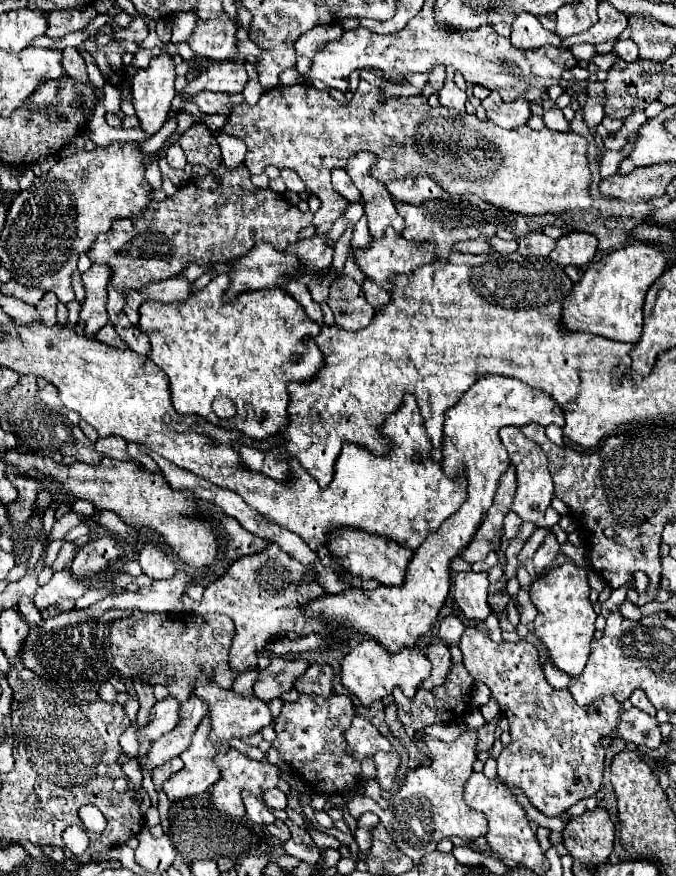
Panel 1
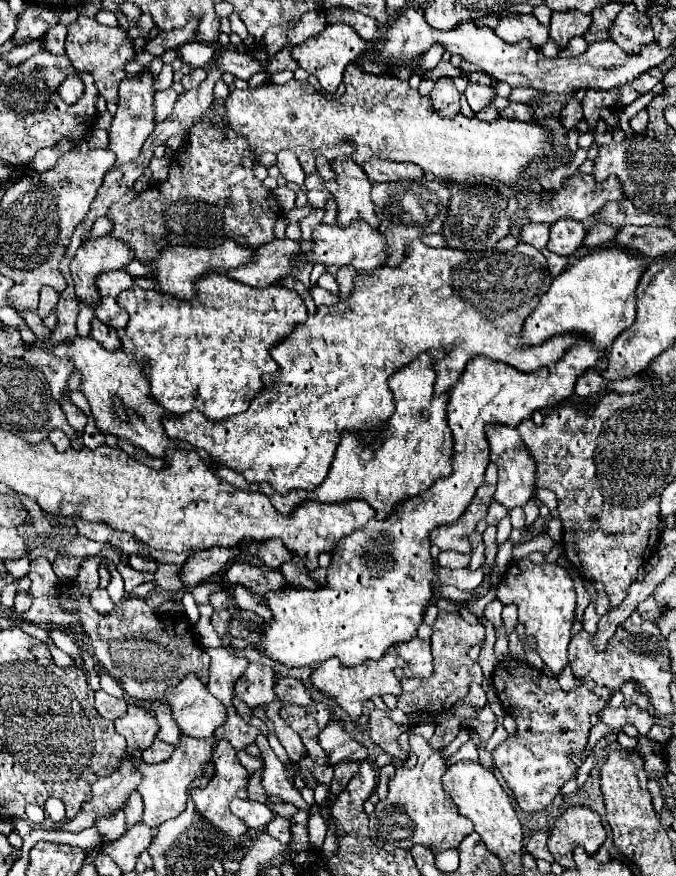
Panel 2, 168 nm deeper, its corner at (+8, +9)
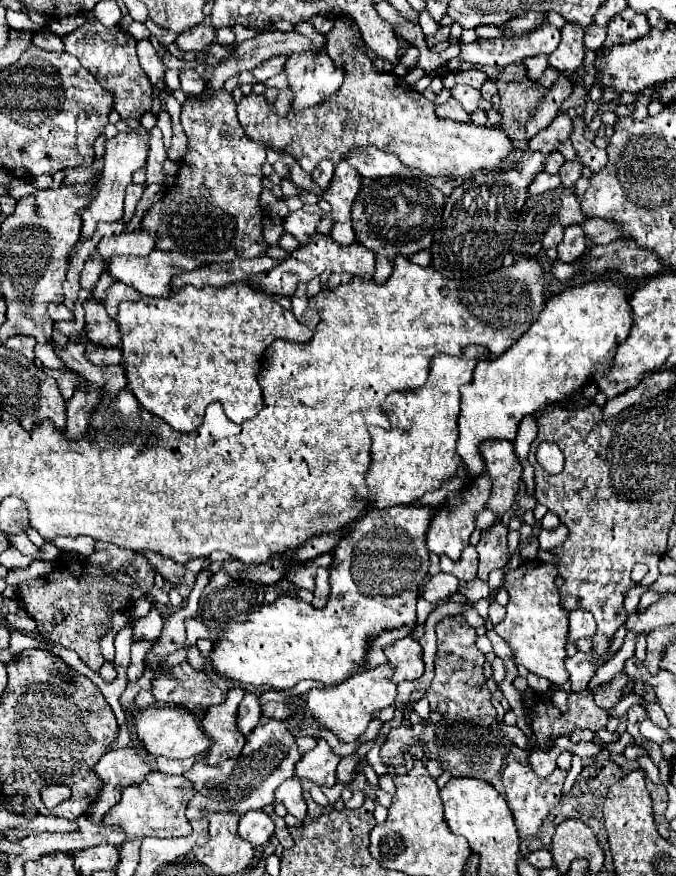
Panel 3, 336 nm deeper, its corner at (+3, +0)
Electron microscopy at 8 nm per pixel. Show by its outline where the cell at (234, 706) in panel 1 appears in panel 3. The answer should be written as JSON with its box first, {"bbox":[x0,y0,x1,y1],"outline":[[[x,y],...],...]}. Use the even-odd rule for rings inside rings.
{"bbox":[135,706,211,760],"outline":[[[151,706],[151,708],[145,708],[141,714],[137,714],[135,736],[153,760],[159,756],[183,760],[183,758],[199,756],[207,752],[211,746],[211,740],[199,728],[199,720],[193,712],[183,710],[183,708],[169,708],[169,706],[161,706],[161,708]]]}

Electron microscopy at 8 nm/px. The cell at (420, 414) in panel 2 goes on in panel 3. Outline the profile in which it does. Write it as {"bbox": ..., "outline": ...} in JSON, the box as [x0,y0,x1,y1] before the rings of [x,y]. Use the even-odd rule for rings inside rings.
{"bbox":[359,346,487,508],"outline":[[[467,346],[461,356],[437,354],[431,360],[427,382],[411,392],[392,392],[382,408],[389,414],[391,430],[370,427],[372,438],[372,462],[366,475],[366,487],[359,488],[367,502],[375,501],[377,508],[389,508],[395,504],[411,504],[425,492],[435,492],[445,480],[449,480],[461,458],[455,450],[457,444],[457,416],[461,384],[469,384],[475,364],[481,356],[487,356],[483,346]]]}

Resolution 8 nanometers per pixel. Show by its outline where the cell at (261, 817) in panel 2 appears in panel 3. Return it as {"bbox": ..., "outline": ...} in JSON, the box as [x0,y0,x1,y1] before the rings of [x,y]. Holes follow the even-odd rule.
{"bbox":[239,810,273,846],"outline":[[[253,810],[241,816],[239,820],[239,836],[251,842],[253,846],[263,846],[273,836],[273,822],[263,810]]]}

